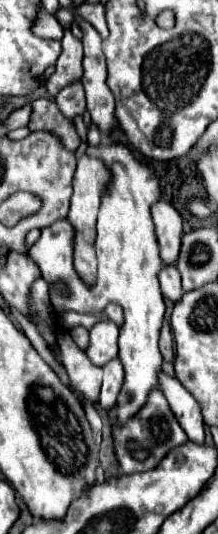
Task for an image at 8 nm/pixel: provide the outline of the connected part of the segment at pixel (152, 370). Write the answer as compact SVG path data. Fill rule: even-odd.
M121 144L111 146L88 146L86 154L101 158L113 174L113 180L101 200L99 220L97 220L97 258L99 276L93 288L87 288L73 268L73 230L67 220L57 220L55 224L41 230L41 238L31 246L29 256L39 264L45 282L49 284L51 306L55 312L89 312L95 314L105 310L109 302L123 308L125 320L119 332L119 362L125 370L125 382L117 396L117 424L123 426L139 408L143 408L151 388L159 388L161 352L159 352L159 332L165 316L165 300L159 288L157 274L163 266L159 258L159 244L155 238L155 228L151 220L151 204L159 200L161 188L159 180L147 164L135 160L129 148ZM57 282L65 284L65 292L57 290Z

